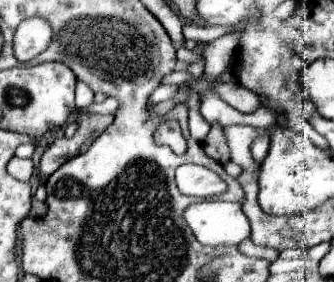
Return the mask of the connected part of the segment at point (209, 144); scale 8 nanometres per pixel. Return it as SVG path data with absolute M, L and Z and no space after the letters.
M212 125L208 137L204 139L204 149L208 153L208 157L214 157L216 161L230 161L230 153L228 153L228 143L226 143L226 135L222 131L220 125Z

